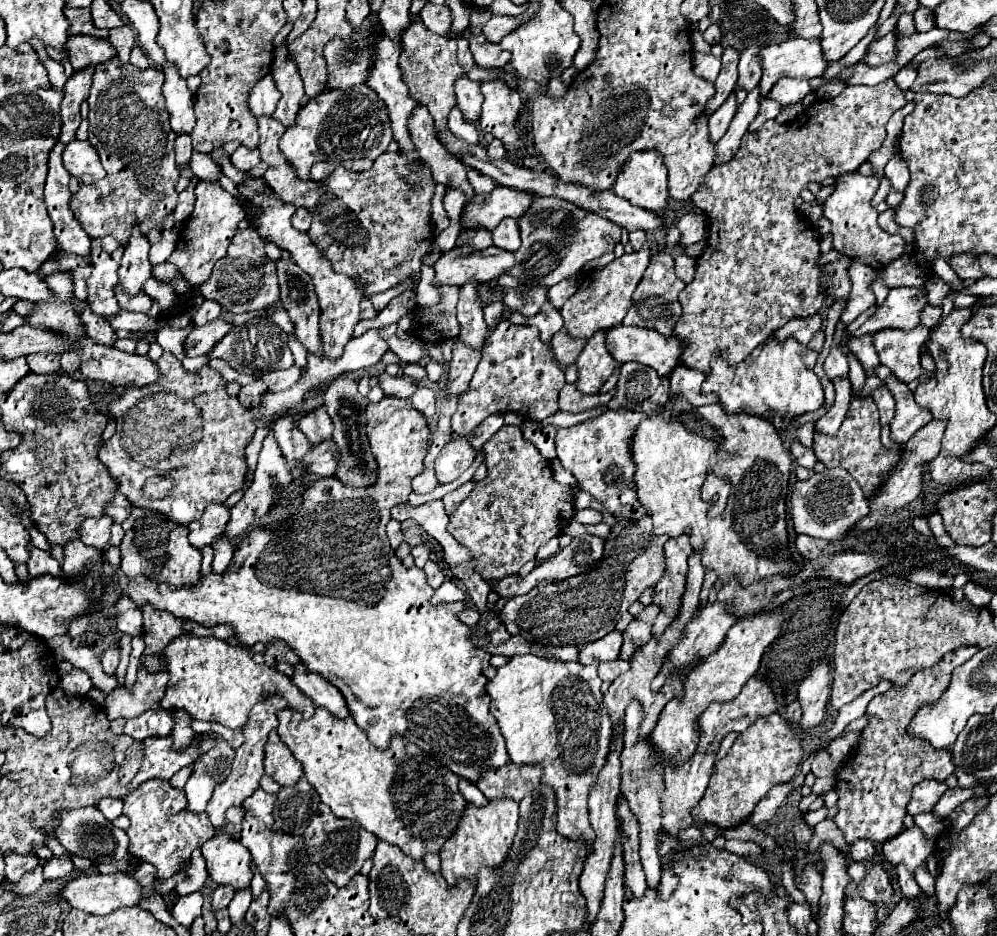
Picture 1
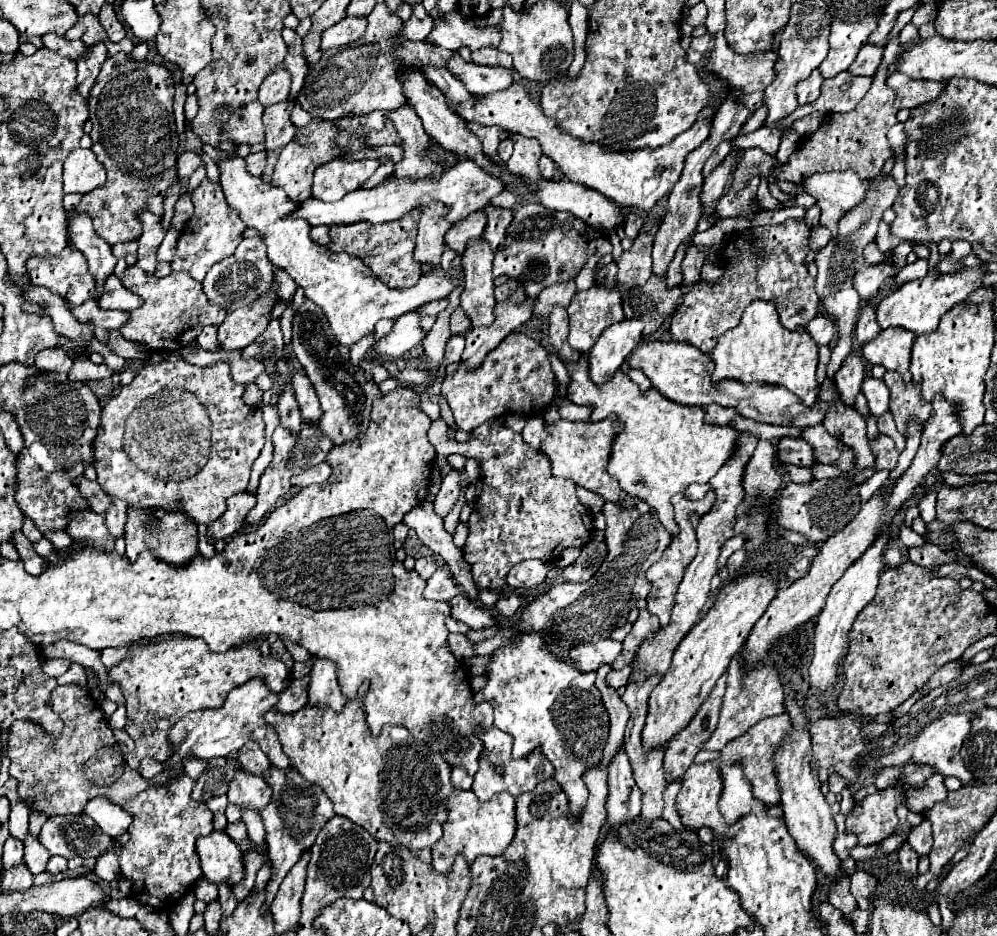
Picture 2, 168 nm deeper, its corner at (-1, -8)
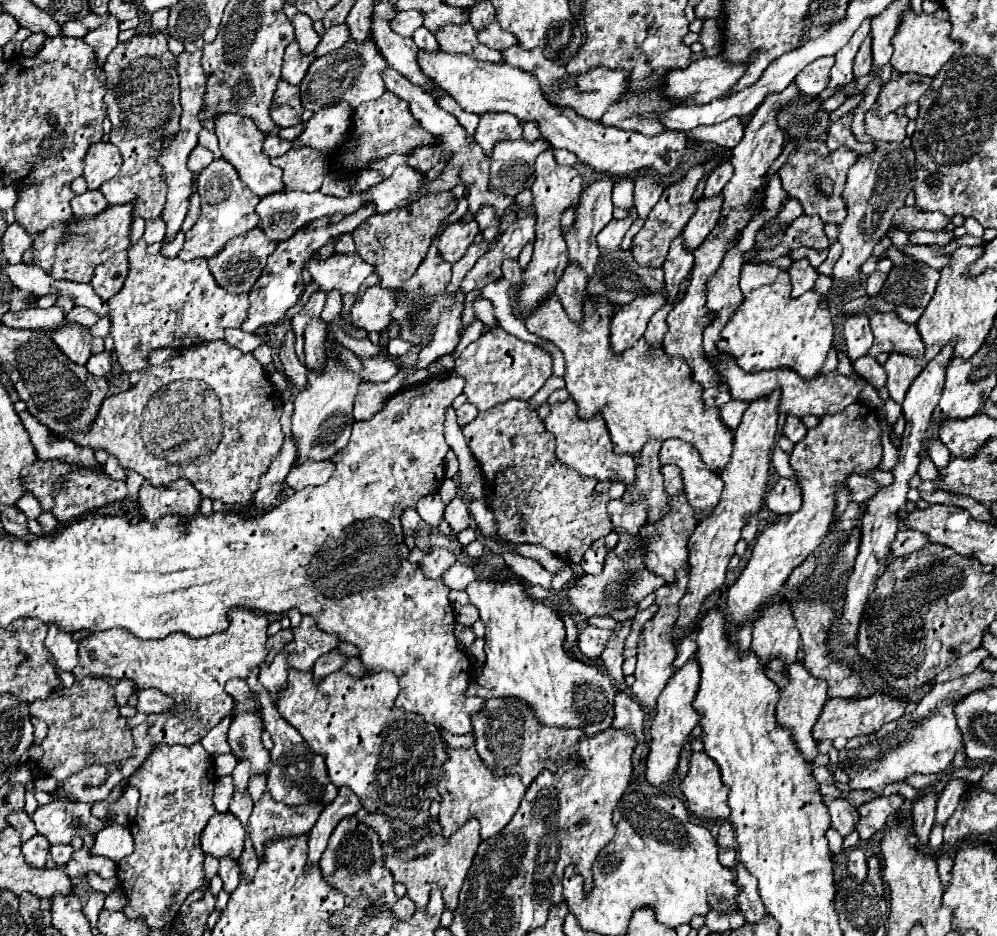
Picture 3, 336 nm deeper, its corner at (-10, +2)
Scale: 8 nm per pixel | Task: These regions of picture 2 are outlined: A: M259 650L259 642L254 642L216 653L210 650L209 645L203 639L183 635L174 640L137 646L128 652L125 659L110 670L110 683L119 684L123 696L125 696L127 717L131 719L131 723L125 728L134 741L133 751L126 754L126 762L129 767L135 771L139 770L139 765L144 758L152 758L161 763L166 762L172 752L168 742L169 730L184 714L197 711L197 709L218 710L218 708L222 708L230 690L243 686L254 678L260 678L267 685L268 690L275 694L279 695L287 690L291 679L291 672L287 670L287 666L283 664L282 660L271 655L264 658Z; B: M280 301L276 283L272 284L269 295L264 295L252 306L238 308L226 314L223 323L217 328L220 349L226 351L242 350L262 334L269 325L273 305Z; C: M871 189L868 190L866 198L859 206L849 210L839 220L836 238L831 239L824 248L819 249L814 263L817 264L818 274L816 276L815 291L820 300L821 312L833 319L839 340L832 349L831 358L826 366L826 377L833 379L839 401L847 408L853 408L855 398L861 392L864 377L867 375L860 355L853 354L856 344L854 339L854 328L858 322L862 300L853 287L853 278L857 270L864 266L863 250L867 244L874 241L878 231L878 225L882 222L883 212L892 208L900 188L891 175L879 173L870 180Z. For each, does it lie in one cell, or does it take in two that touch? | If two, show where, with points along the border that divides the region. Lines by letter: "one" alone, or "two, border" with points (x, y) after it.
A: one
B: one
C: two, border (852, 354), (842, 363), (832, 378)

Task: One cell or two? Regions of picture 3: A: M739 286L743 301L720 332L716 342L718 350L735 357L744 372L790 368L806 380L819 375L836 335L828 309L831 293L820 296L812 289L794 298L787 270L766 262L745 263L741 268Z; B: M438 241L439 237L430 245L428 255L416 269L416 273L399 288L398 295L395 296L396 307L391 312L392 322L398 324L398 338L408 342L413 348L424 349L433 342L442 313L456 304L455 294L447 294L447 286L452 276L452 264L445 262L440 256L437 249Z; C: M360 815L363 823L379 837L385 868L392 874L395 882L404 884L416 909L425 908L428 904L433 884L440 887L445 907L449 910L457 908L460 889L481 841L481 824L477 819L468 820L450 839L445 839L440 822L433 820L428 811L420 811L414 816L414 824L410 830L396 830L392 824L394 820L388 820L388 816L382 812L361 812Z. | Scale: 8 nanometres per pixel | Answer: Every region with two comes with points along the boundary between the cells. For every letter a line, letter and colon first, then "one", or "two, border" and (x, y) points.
A: one
B: one
C: one

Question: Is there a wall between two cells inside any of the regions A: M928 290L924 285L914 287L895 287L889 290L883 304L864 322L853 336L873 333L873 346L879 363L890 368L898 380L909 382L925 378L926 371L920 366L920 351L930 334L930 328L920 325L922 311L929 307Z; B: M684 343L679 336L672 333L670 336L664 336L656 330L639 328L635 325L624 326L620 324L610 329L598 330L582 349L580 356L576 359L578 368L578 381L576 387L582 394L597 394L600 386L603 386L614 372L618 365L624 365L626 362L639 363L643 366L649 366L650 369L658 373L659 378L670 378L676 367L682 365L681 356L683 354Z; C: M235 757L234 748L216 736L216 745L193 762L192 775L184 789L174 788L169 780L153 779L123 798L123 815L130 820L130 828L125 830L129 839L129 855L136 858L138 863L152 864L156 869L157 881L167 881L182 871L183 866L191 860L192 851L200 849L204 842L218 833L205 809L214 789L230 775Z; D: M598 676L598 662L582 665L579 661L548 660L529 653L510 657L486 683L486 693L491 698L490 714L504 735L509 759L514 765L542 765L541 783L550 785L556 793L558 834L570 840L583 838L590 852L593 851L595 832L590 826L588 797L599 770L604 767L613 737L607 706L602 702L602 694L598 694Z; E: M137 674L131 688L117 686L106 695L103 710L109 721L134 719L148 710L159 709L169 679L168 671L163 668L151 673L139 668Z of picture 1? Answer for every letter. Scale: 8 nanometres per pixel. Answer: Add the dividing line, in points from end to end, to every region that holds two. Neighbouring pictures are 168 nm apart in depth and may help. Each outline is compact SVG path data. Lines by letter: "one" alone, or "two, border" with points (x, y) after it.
A: two, border (919, 325), (907, 330), (897, 327), (886, 327), (873, 333)
B: two, border (607, 329), (605, 343), (609, 353), (618, 364)
C: two, border (184, 789), (183, 792), (187, 802), (186, 807), (194, 812), (204, 811)
D: one
E: one

